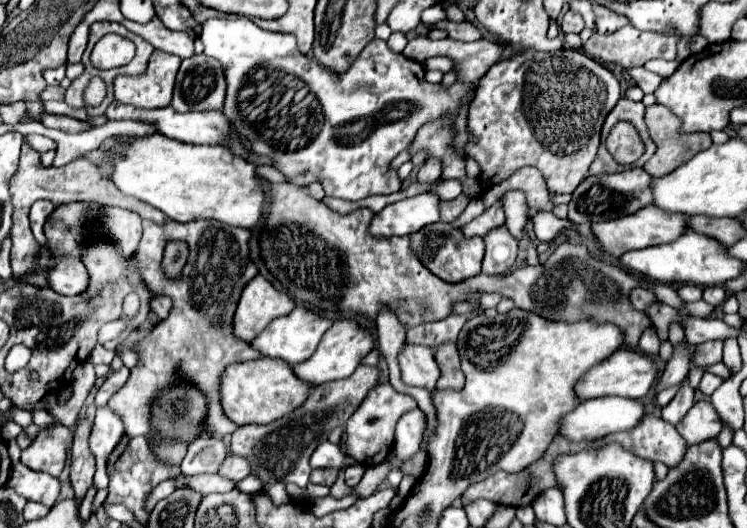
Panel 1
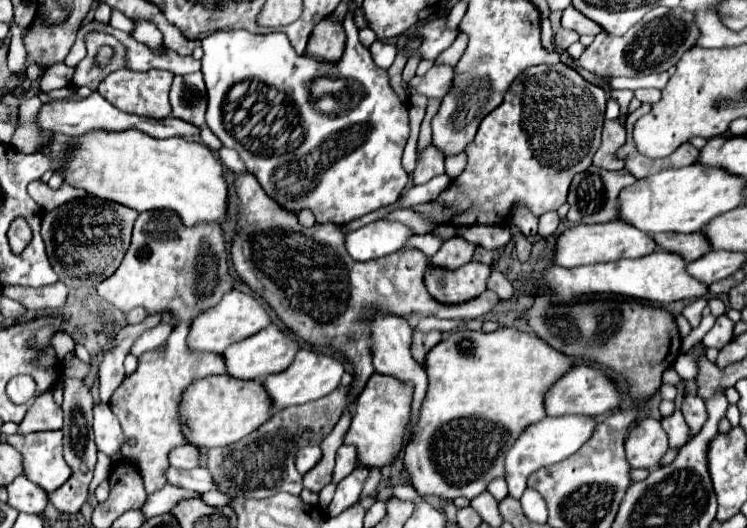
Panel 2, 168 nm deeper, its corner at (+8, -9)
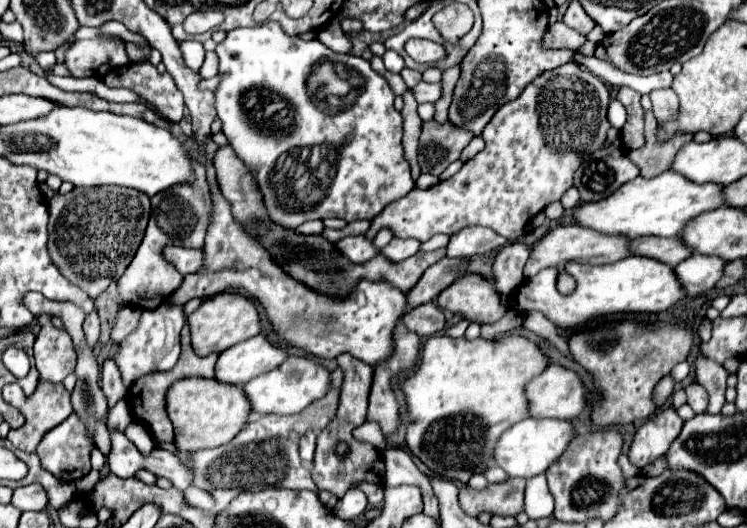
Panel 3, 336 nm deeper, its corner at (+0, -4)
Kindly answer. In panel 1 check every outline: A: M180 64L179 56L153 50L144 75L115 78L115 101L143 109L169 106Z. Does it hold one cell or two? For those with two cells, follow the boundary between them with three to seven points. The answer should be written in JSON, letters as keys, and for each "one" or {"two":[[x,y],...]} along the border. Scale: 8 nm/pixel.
{"A":"one"}

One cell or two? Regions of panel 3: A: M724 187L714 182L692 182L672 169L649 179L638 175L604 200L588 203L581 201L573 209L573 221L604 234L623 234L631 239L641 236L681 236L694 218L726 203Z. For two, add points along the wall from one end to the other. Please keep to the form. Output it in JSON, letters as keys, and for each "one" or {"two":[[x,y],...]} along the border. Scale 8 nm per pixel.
{"A":"one"}

